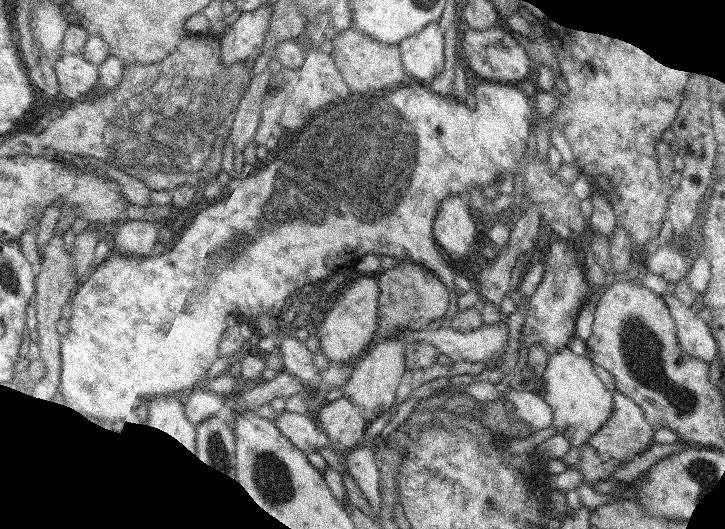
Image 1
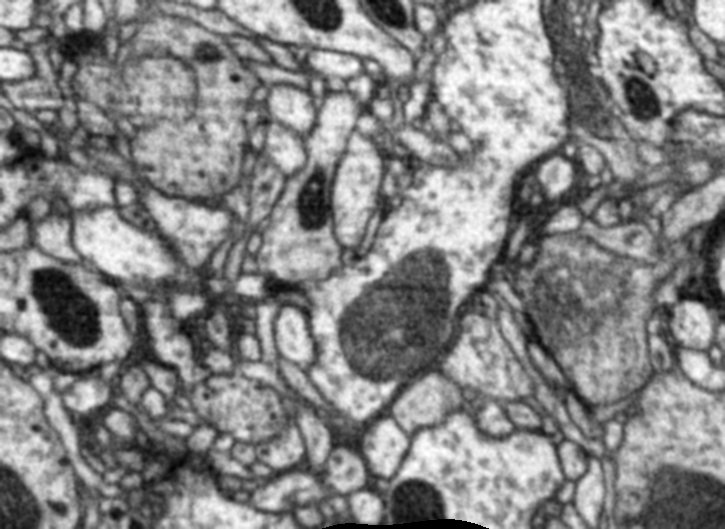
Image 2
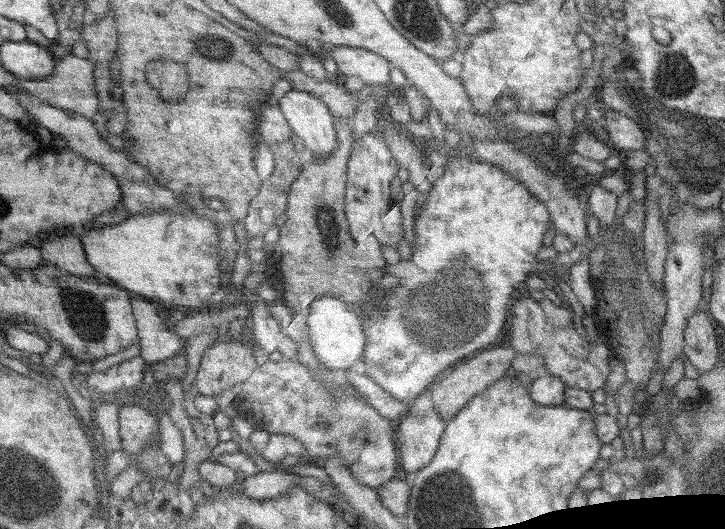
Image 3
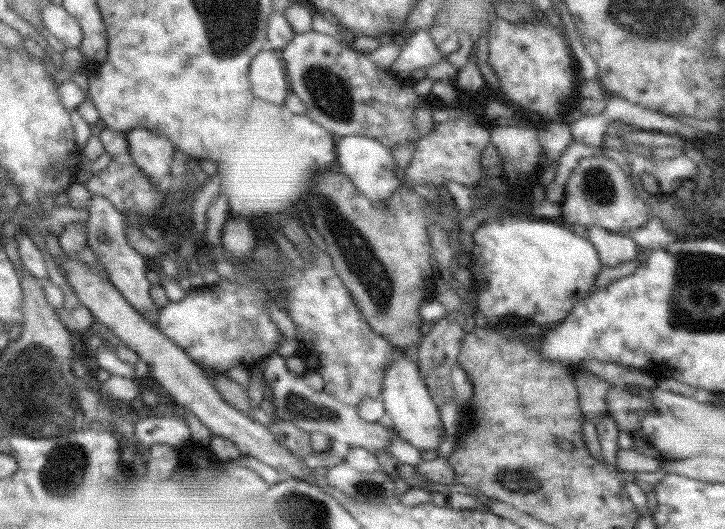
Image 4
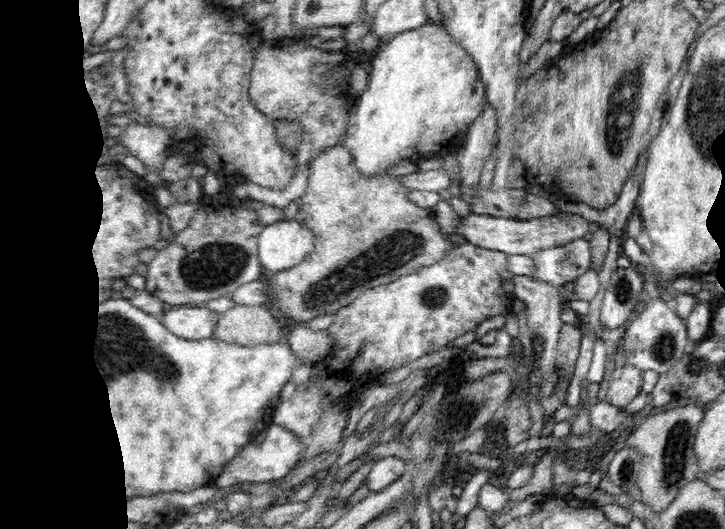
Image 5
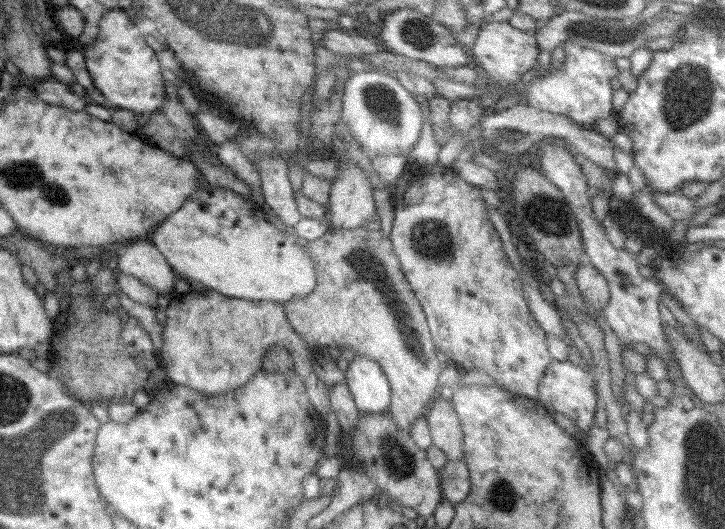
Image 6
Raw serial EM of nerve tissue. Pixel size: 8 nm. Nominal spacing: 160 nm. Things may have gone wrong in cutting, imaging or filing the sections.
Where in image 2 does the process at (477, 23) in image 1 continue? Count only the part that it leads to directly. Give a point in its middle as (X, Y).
(366, 506)

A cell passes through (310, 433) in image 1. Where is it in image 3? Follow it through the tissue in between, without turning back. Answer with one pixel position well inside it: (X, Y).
(352, 61)

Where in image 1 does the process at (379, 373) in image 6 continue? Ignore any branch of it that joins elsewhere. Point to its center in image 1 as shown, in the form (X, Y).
(453, 227)

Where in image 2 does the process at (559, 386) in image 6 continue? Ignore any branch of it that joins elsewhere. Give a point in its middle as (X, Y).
(494, 420)

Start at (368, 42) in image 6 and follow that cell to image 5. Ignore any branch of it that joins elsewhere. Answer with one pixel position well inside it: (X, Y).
(613, 222)

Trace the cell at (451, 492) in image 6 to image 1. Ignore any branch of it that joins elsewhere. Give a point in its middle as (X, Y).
(422, 56)

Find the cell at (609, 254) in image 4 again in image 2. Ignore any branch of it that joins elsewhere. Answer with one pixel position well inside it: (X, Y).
(53, 234)

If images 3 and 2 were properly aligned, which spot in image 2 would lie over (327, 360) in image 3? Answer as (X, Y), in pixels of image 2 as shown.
(300, 381)

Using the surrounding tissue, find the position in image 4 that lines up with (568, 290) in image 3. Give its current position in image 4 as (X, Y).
(160, 257)

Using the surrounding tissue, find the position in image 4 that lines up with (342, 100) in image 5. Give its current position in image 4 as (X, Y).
(510, 206)

